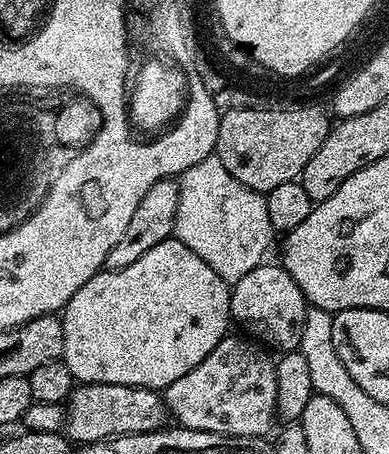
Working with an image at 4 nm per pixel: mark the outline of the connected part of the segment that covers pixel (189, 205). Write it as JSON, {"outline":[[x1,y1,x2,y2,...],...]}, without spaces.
{"outline":[[216,154,205,157,203,162,189,165,187,171,183,172,179,178,178,188,180,198,173,227,174,237,183,242,189,250,199,254,199,258,211,266,226,284,235,285,264,261,263,256,275,239,264,193,253,191,232,178]]}

